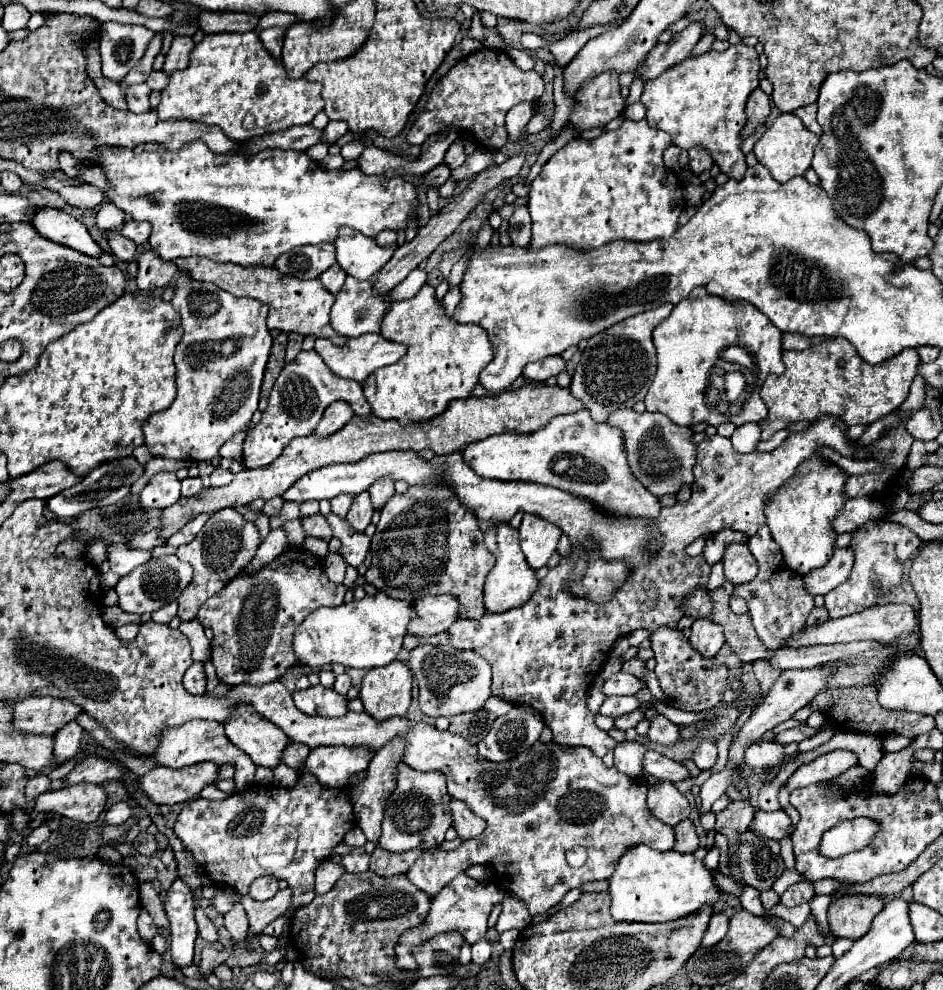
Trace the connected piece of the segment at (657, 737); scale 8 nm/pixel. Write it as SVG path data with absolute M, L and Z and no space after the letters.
M656 714L650 720L650 730L648 730L648 738L654 742L662 742L662 744L674 744L680 738L678 726L672 724L666 716Z

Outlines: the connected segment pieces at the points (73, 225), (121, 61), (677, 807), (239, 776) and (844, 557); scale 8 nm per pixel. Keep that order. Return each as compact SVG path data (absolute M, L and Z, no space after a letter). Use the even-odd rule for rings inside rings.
M38 208L32 214L32 226L44 238L64 244L68 248L76 248L86 256L100 256L100 246L92 240L86 226L80 224L76 218L68 216L56 208Z
M104 22L100 28L102 74L112 82L120 82L144 56L152 36L154 32L146 26Z
M658 780L648 788L648 810L668 826L676 826L690 814L690 804L672 782Z
M192 720L192 722L186 722L182 726L176 726L176 728L164 728L160 746L156 748L154 756L158 758L158 764L168 766L168 768L184 768L184 766L198 764L198 762L214 762L216 766L232 764L236 768L234 776L236 788L234 792L240 792L248 784L254 782L256 766L252 764L252 760L248 760L248 756L244 756L244 752L240 752L240 748L236 748L228 740L228 736L224 732L224 726L216 724L214 720Z
M840 548L834 552L830 562L824 568L812 570L804 576L804 586L810 594L828 594L830 590L838 588L844 580L848 580L850 570L854 564L854 552L850 548Z

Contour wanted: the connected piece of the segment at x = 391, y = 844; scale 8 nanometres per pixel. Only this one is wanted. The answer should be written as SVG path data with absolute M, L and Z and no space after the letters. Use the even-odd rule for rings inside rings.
M400 762L396 766L396 788L386 804L378 846L388 852L406 852L412 848L430 850L444 842L444 834L452 826L452 812L448 812L450 802L452 796L448 796L442 772L418 772Z

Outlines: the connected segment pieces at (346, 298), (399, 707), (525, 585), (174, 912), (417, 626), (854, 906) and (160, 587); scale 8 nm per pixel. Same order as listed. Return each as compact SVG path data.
M374 276L364 282L346 278L330 312L330 324L338 334L350 338L380 332L380 320L390 304L386 296L372 292L372 280Z
M394 660L384 668L372 668L362 678L360 700L364 710L376 720L388 720L392 716L404 716L410 708L412 674L410 668Z
M492 522L492 526L484 532L484 544L494 554L496 566L486 576L484 586L484 604L488 612L506 612L512 608L520 608L524 602L532 598L532 594L538 588L538 576L534 568L528 568L528 562L524 560L524 554L520 552L520 532L512 528L508 522Z
M176 878L166 896L166 916L170 920L170 954L178 968L186 968L194 958L196 920L192 892L184 880Z
M424 596L414 600L416 618L408 624L408 634L432 636L450 628L460 618L454 596Z
M832 896L828 908L830 932L838 938L860 938L882 908L880 896Z
M166 556L164 558L152 558L144 566L138 566L132 574L120 578L116 584L116 594L118 594L118 606L124 612L134 612L134 614L144 614L144 612L154 612L174 600L178 600L180 592L190 584L192 580L192 566L186 562L180 562L176 556Z

